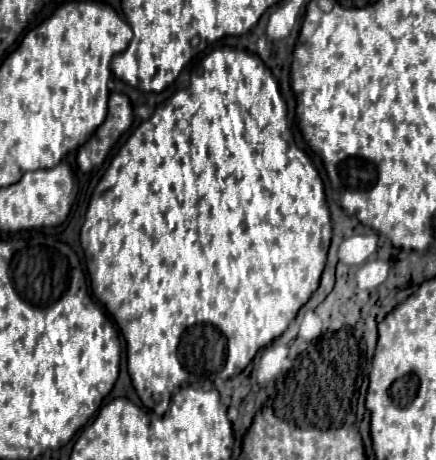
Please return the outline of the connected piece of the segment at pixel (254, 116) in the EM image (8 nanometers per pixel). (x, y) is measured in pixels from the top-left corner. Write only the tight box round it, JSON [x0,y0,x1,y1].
[80,46,332,416]

